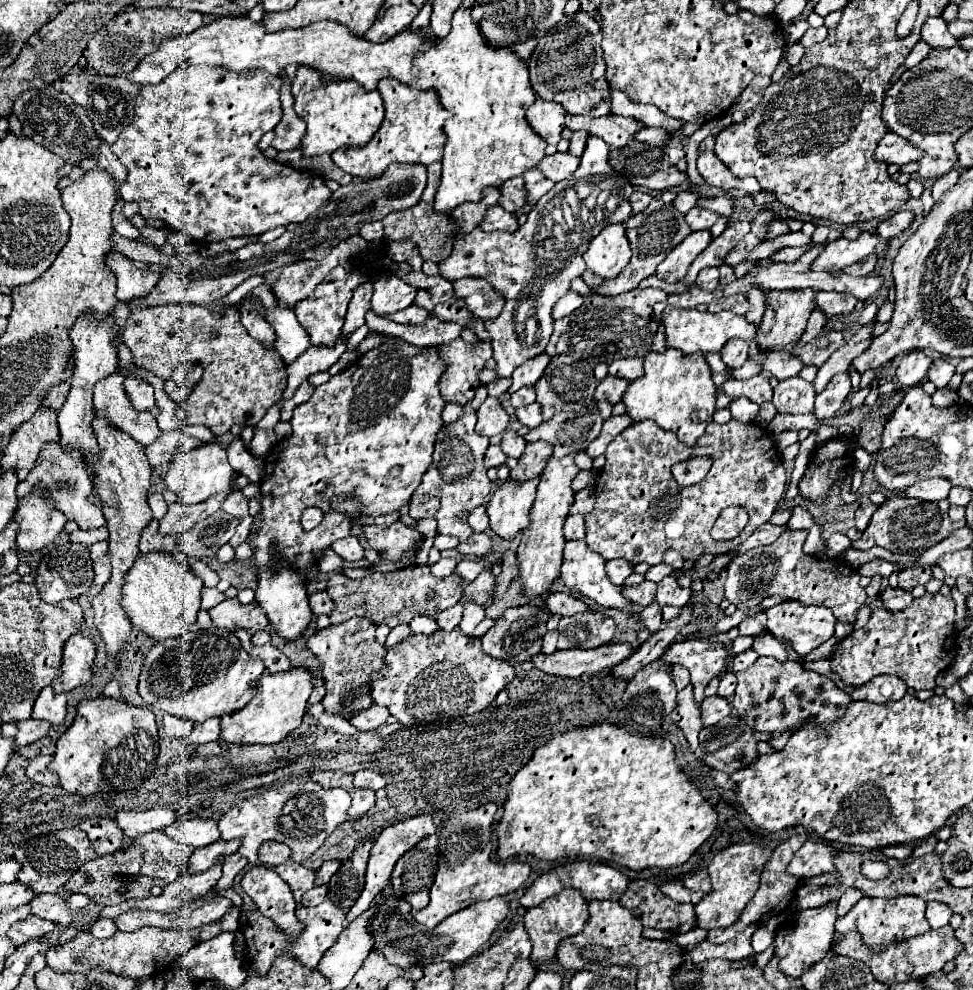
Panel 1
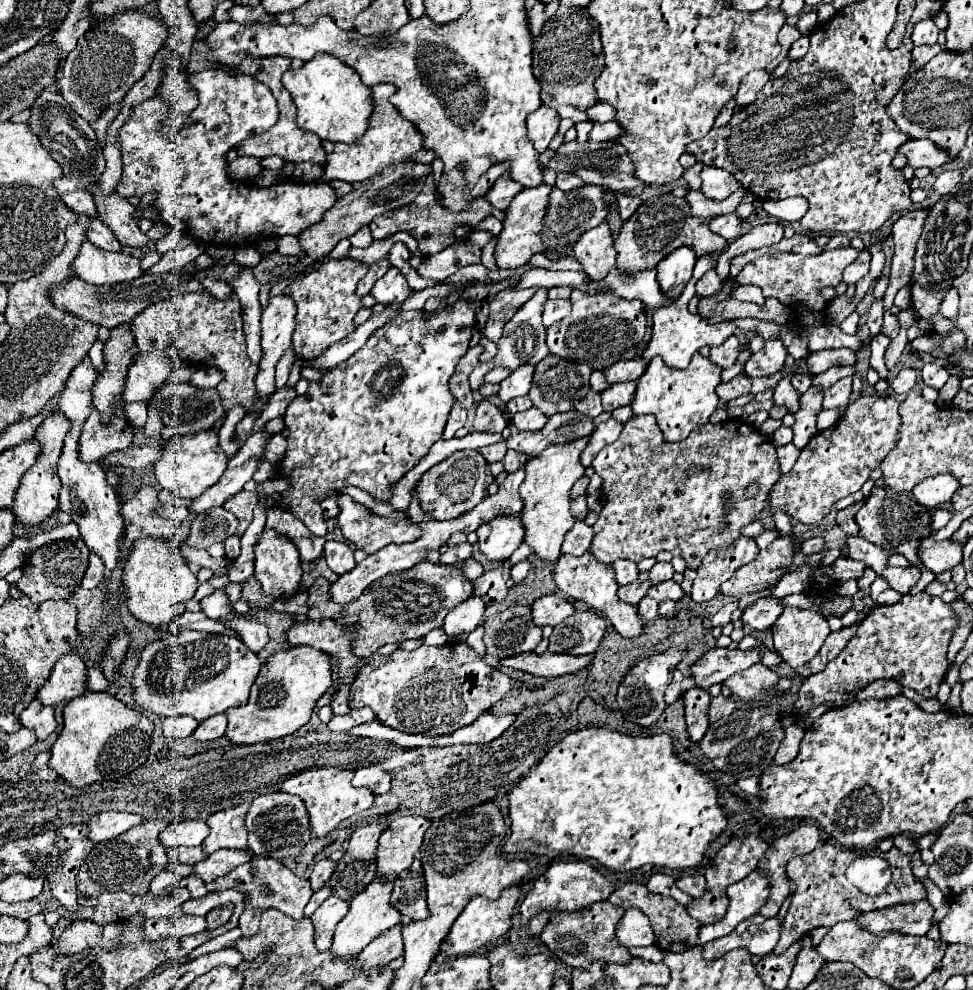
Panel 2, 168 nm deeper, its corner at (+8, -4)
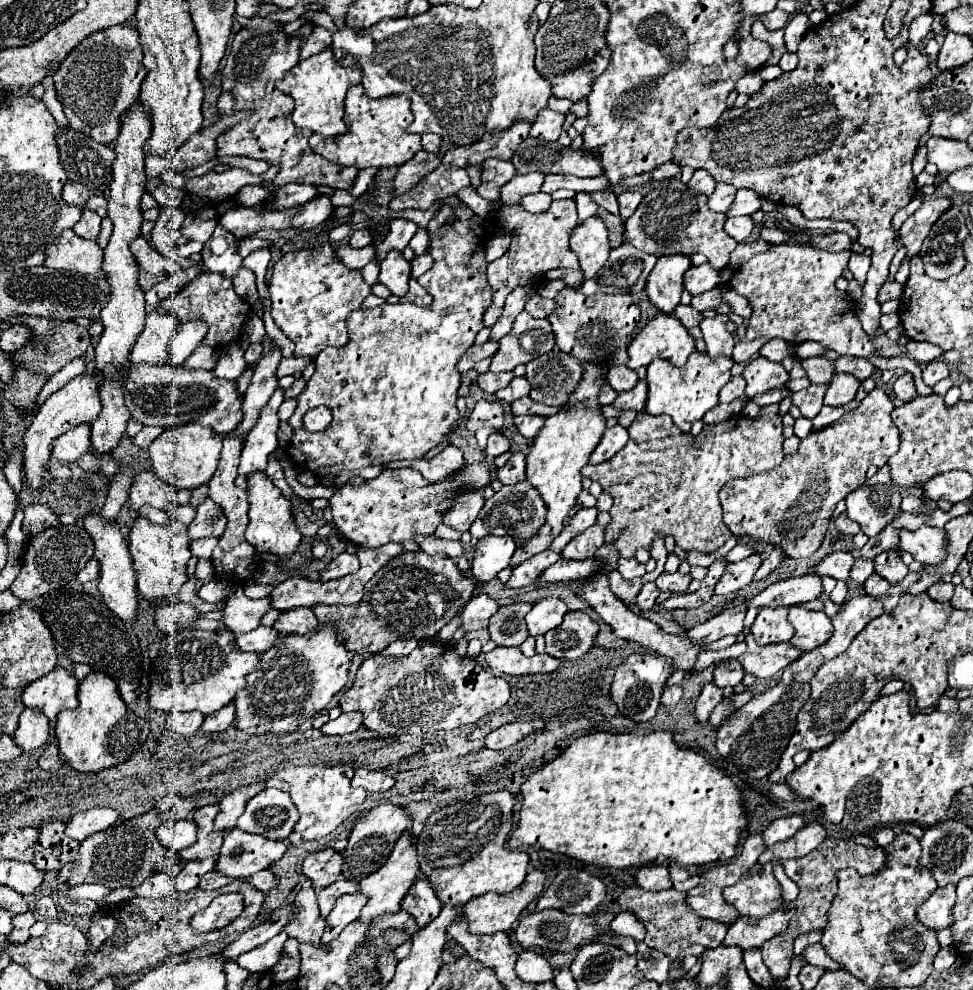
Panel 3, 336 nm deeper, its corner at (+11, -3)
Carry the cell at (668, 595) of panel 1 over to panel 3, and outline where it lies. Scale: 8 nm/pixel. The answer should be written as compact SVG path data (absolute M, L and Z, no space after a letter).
M674 572L674 574L660 574L658 576L658 580L656 580L656 586L658 586L658 590L660 592L672 592L674 596L678 596L678 594L684 594L686 590L688 590L688 582L690 582L690 576L688 574L678 574L678 572Z

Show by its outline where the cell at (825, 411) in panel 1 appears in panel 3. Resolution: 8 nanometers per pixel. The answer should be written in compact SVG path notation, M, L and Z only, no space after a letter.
M834 374L832 382L830 382L830 388L824 396L824 404L828 406L839 407L848 404L856 390L858 390L860 382L854 378L854 376L846 376L846 374Z

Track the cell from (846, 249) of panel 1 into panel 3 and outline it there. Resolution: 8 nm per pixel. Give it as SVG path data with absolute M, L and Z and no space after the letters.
M774 244L740 266L730 280L730 288L752 304L752 316L748 320L746 336L734 346L734 362L748 362L770 338L784 338L792 344L816 340L830 350L848 356L868 358L876 354L868 334L854 316L856 304L848 294L838 292L834 286L842 276L850 254L850 250L832 254L812 246Z

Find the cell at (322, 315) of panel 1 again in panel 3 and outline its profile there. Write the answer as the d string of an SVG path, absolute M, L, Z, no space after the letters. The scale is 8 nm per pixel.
M334 248L286 252L272 270L270 314L276 326L296 344L294 356L318 356L326 346L340 348L348 344L346 318L370 296L370 286L364 282L360 270L348 270L336 258L322 258L320 254L334 254Z

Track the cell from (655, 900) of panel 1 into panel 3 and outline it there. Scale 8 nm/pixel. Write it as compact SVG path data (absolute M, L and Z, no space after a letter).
M630 886L618 896L618 906L626 912L636 914L636 918L640 922L644 922L644 926L646 926L644 944L646 946L664 952L670 960L676 960L678 954L692 944L702 944L704 948L720 946L726 936L726 930L728 930L728 926L722 922L714 922L714 920L696 916L694 910L690 910L686 906L684 898L686 898L686 894L678 892L674 888L660 890L660 892L648 892L648 890L642 890L640 886Z

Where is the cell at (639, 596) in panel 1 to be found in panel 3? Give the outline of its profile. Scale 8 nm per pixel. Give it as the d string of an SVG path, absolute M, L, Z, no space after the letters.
M614 570L614 572L610 572L610 588L612 588L612 592L616 594L616 598L620 598L622 602L630 604L630 602L634 602L634 598L638 596L640 588L642 588L644 584L648 584L648 582L654 582L660 574L662 574L662 572L654 570L654 572L650 572L650 574L642 576L642 578L634 578L634 580L628 582L628 580L622 580L620 574Z

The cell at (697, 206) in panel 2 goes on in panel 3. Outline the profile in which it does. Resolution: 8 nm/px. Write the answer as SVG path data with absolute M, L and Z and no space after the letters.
M742 188L742 190L736 192L734 202L732 202L730 210L726 212L726 216L744 216L744 214L750 216L752 212L756 212L760 208L762 208L762 200L758 198L758 194L752 192L752 190Z

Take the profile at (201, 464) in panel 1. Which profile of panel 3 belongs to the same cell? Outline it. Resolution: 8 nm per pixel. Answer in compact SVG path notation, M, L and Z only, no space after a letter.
M184 424L178 428L164 430L164 434L160 434L150 444L148 454L152 460L152 470L158 474L158 478L172 484L174 488L194 490L202 484L208 484L210 478L214 476L220 450L222 450L222 436L214 434L214 430L210 426Z

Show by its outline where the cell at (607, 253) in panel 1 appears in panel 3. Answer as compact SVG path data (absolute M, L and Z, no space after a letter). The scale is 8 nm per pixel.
M598 216L586 218L580 226L572 230L570 248L576 252L580 260L580 268L584 278L596 276L596 272L606 264L610 244L608 244L608 230Z

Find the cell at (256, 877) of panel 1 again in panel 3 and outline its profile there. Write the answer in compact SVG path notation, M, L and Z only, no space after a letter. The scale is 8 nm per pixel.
M302 888L296 894L296 900L292 902L292 910L294 910L294 916L284 926L284 932L288 932L288 936L296 938L300 944L310 942L310 944L316 944L318 948L328 948L326 944L320 942L324 918L318 912L316 894L312 888Z

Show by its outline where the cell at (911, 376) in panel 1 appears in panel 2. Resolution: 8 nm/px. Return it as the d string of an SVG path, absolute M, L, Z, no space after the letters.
M905 367L905 369L901 369L901 371L897 373L897 377L891 381L891 389L901 397L903 393L911 391L911 389L915 387L915 383L917 383L917 371Z

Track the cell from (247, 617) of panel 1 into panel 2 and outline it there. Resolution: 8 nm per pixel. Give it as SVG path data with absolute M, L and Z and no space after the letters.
M215 589L211 595L207 595L205 599L201 599L201 609L213 621L217 621L217 619L227 617L227 615L233 613L233 607L229 605L229 599L227 599L227 595L225 595L223 589Z

